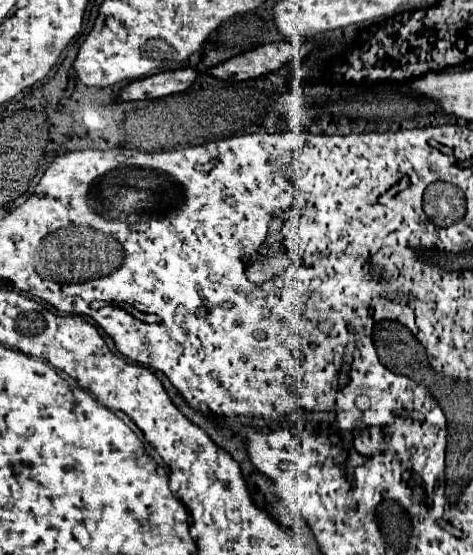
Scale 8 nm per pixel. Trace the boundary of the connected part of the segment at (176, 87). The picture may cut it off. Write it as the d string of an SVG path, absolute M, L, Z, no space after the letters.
M182 67L182 69L174 69L174 71L156 73L156 75L150 75L146 79L130 83L120 93L120 97L124 101L128 101L128 99L166 97L166 95L172 95L172 93L186 91L196 81L196 77L198 77L198 73L192 67Z

